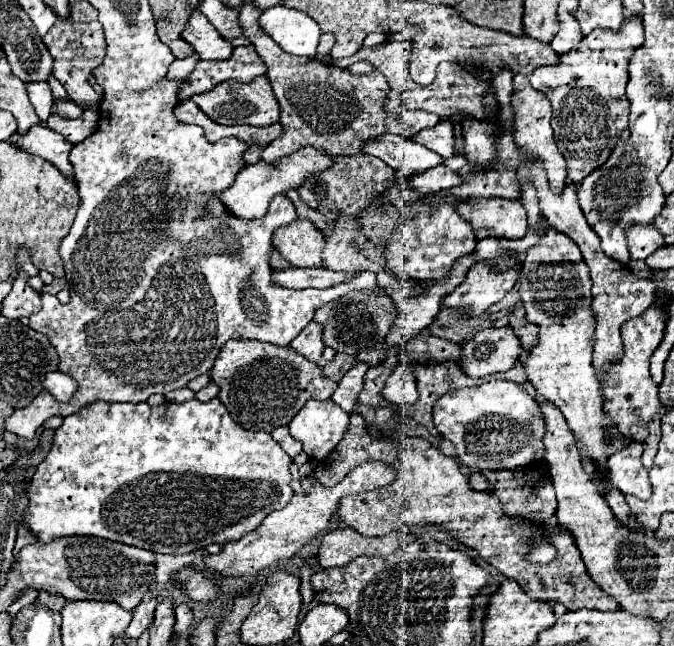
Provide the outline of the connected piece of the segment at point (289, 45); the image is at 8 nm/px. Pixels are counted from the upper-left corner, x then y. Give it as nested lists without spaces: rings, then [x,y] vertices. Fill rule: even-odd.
[[[286,6],[268,8],[260,14],[260,30],[288,54],[306,58],[316,54],[320,28],[308,14],[300,10]]]

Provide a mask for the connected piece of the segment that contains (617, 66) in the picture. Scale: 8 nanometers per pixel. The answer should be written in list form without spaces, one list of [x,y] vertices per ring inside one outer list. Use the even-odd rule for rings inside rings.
[[[634,16],[624,20],[620,32],[596,28],[576,48],[572,48],[566,54],[560,54],[560,64],[538,68],[530,76],[532,88],[540,90],[546,96],[576,96],[576,104],[572,106],[578,112],[580,122],[578,138],[572,138],[576,136],[572,128],[560,124],[556,128],[558,146],[564,152],[564,156],[570,158],[568,180],[574,184],[580,184],[590,172],[600,168],[612,154],[618,134],[622,134],[622,130],[628,130],[628,114],[630,114],[626,98],[628,60],[632,58],[632,52],[640,48],[642,42],[644,42],[642,18]],[[546,76],[550,78],[548,82],[544,82]]]

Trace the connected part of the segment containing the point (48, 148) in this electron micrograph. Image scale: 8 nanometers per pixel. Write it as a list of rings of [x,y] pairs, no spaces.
[[[36,124],[30,128],[28,134],[18,134],[18,132],[12,134],[10,142],[14,142],[24,152],[36,154],[36,156],[52,162],[66,176],[74,174],[74,168],[68,160],[68,152],[70,152],[72,144],[68,144],[68,140],[64,140],[64,136],[60,136],[52,128],[48,128],[44,124]]]

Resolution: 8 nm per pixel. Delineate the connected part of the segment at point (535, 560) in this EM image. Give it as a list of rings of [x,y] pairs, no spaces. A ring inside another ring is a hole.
[[[542,542],[540,546],[536,546],[536,548],[526,556],[526,560],[532,562],[532,564],[548,564],[548,562],[552,562],[554,558],[556,558],[556,550],[554,550],[550,544],[546,544],[546,542]]]

